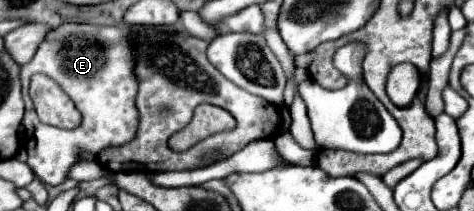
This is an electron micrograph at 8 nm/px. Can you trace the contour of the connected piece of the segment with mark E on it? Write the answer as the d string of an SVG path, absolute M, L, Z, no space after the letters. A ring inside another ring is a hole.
M63 24L49 32L49 36L39 44L33 60L25 64L25 70L21 70L21 84L23 84L23 100L25 100L25 150L29 154L27 164L31 170L41 178L41 182L59 186L67 180L69 170L79 162L79 156L83 154L97 154L107 146L119 146L125 144L135 136L137 130L137 110L135 110L135 94L137 94L137 82L133 76L133 46L131 46L131 32L127 26L113 26L113 28L101 28L101 26L89 26L89 24ZM33 74L47 74L71 96L79 112L83 114L83 122L75 130L61 130L53 126L39 122L37 112L33 108L33 102L29 98L29 78Z

